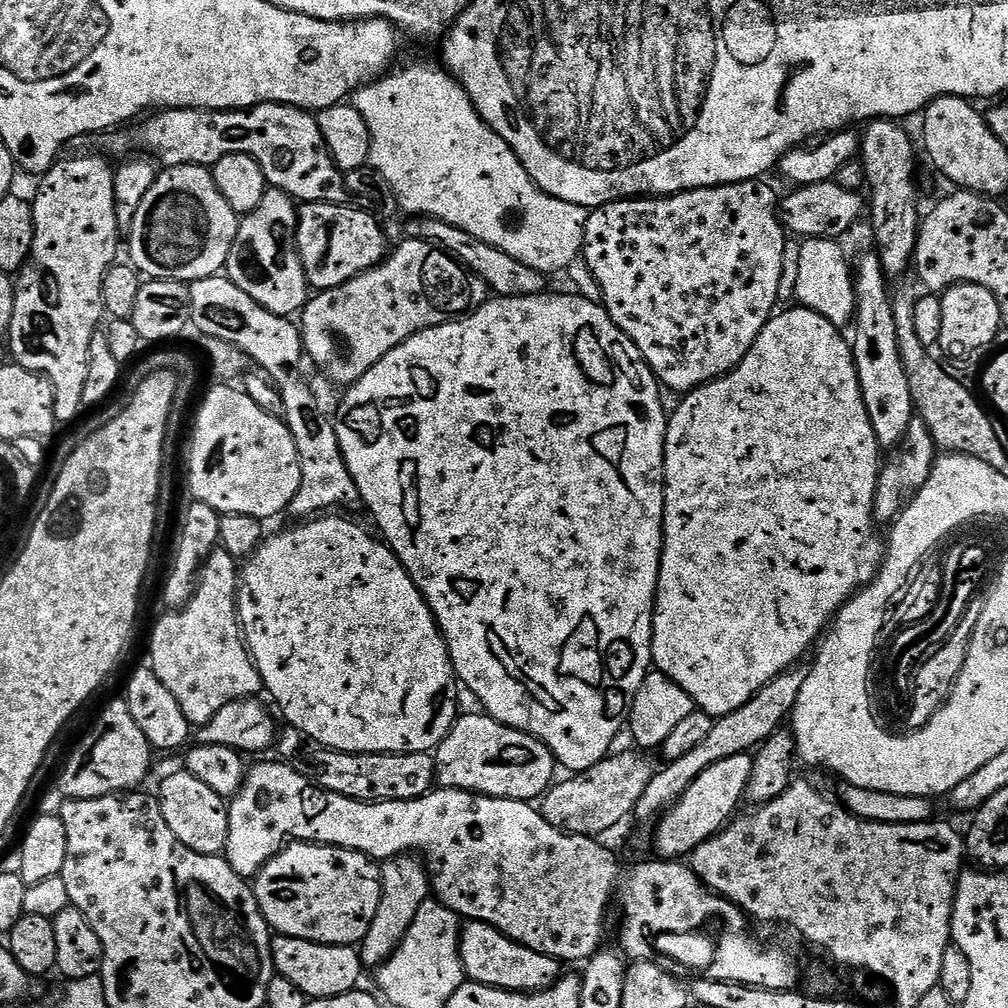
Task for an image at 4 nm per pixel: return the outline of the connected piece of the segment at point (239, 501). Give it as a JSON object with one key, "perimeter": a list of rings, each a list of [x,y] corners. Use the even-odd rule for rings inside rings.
{"perimeter":[[[224,382],[212,387],[216,388],[205,394],[196,412],[196,425],[192,428],[192,449],[188,452],[188,488],[192,491],[191,499],[221,514],[246,514],[265,522],[271,521],[271,516],[279,512],[287,513],[302,482],[298,450],[288,425],[281,417],[271,416],[262,410],[239,387]]]}

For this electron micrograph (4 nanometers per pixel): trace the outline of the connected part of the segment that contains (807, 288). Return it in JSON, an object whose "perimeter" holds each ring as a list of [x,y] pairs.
{"perimeter":[[[807,237],[799,248],[798,279],[795,301],[804,308],[821,314],[838,329],[845,329],[855,319],[856,290],[852,266],[837,239],[814,239]]]}

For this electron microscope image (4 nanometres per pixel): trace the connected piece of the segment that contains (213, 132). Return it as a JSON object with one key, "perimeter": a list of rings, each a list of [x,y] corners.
{"perimeter":[[[256,104],[247,110],[230,112],[209,112],[207,108],[165,108],[149,115],[144,125],[133,134],[132,140],[145,148],[149,157],[155,158],[164,168],[177,168],[196,164],[208,168],[216,164],[226,154],[246,154],[262,166],[262,174],[269,185],[281,188],[287,196],[305,204],[348,204],[350,193],[344,185],[345,173],[334,162],[322,138],[316,116],[302,108],[292,108],[288,104]]]}

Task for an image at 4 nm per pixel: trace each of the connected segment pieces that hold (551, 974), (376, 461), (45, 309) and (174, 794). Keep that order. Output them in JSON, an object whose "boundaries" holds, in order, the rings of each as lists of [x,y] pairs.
{"boundaries":[[[[471,920],[463,925],[460,934],[459,956],[462,958],[465,977],[471,982],[490,985],[512,992],[537,992],[559,979],[561,963],[548,955],[538,954],[516,940],[502,935],[488,923]]],[[[546,290],[537,296],[530,298],[506,298],[496,296],[485,299],[484,303],[473,307],[472,311],[446,324],[439,324],[433,328],[422,330],[406,342],[394,346],[386,358],[382,358],[358,382],[347,385],[344,401],[340,409],[334,412],[334,423],[338,434],[338,446],[342,446],[342,458],[346,458],[346,466],[354,478],[354,482],[360,491],[360,499],[363,507],[368,507],[370,515],[376,519],[380,527],[379,535],[385,544],[392,549],[393,554],[402,562],[402,566],[414,578],[418,590],[424,595],[424,601],[430,606],[430,610],[436,619],[436,625],[444,636],[448,647],[448,653],[452,659],[452,669],[456,671],[456,679],[464,684],[480,699],[479,707],[487,715],[493,716],[498,722],[502,722],[511,728],[517,728],[520,732],[530,734],[538,738],[551,751],[561,769],[569,768],[569,773],[575,774],[590,770],[598,762],[602,762],[605,756],[613,751],[612,743],[616,740],[620,728],[625,727],[628,709],[634,702],[634,694],[638,694],[638,686],[648,677],[652,662],[652,615],[656,609],[656,587],[658,586],[658,574],[660,573],[660,551],[664,549],[664,439],[668,429],[668,416],[664,404],[660,401],[662,385],[650,370],[650,366],[642,358],[638,346],[630,342],[626,333],[618,327],[605,310],[603,303],[595,304],[587,301],[579,294],[563,296],[560,292]]],[[[76,156],[73,160],[57,159],[56,163],[39,177],[40,189],[36,192],[36,200],[31,201],[32,221],[34,222],[34,242],[32,243],[32,254],[30,262],[25,264],[16,280],[16,301],[14,302],[14,318],[10,318],[10,330],[6,337],[6,343],[10,346],[13,363],[30,370],[36,375],[42,375],[50,380],[52,388],[55,390],[54,412],[57,423],[70,424],[78,417],[78,412],[82,410],[82,391],[85,386],[86,377],[89,373],[89,352],[92,337],[97,335],[96,328],[105,319],[104,298],[102,296],[102,286],[104,285],[104,275],[110,271],[112,265],[117,263],[116,247],[121,247],[122,230],[118,226],[118,218],[114,214],[114,168],[108,165],[100,156]]],[[[187,770],[179,771],[170,773],[160,784],[158,799],[162,806],[162,818],[166,818],[166,826],[178,834],[178,842],[182,842],[182,846],[190,846],[190,850],[198,854],[219,856],[226,846],[230,830],[225,797],[214,794],[206,782],[194,778],[194,774]]]]}

